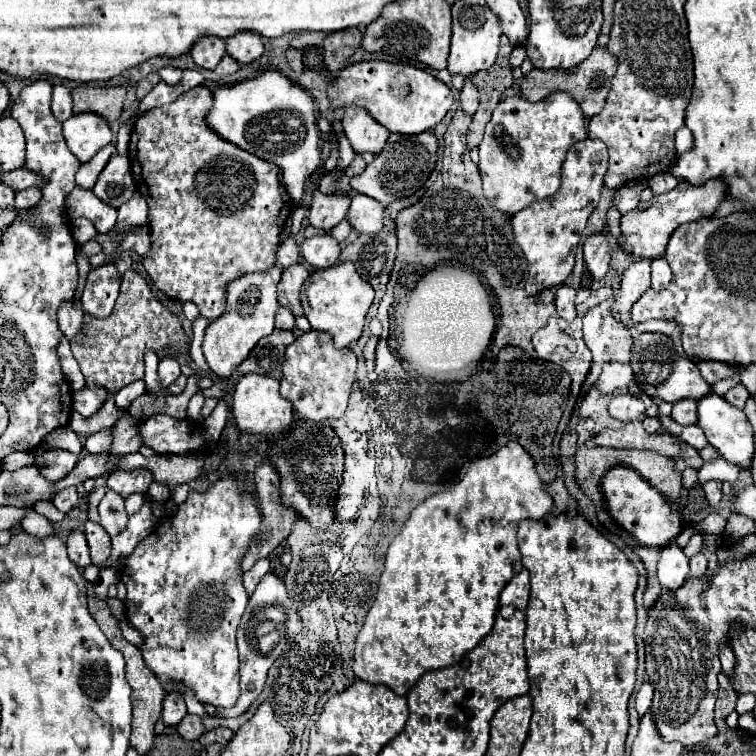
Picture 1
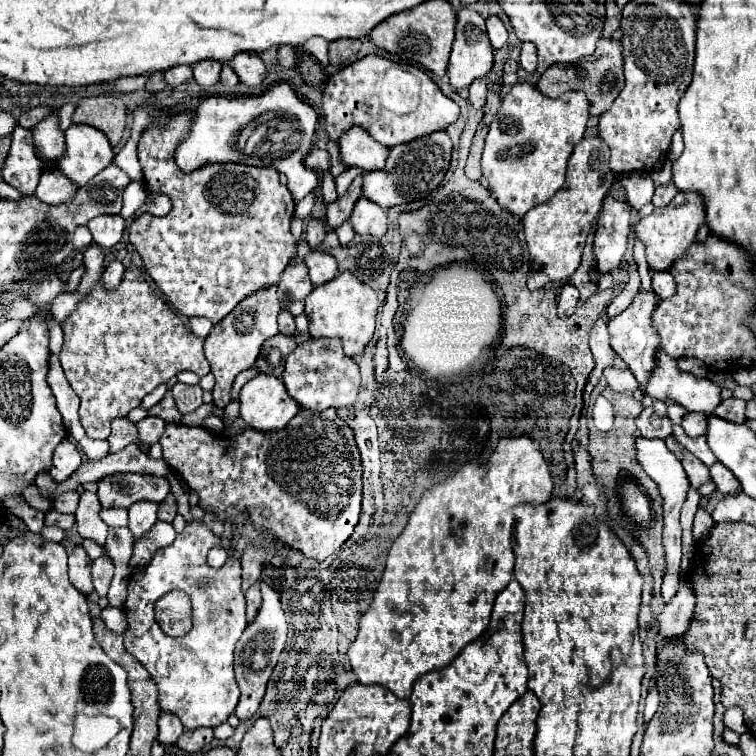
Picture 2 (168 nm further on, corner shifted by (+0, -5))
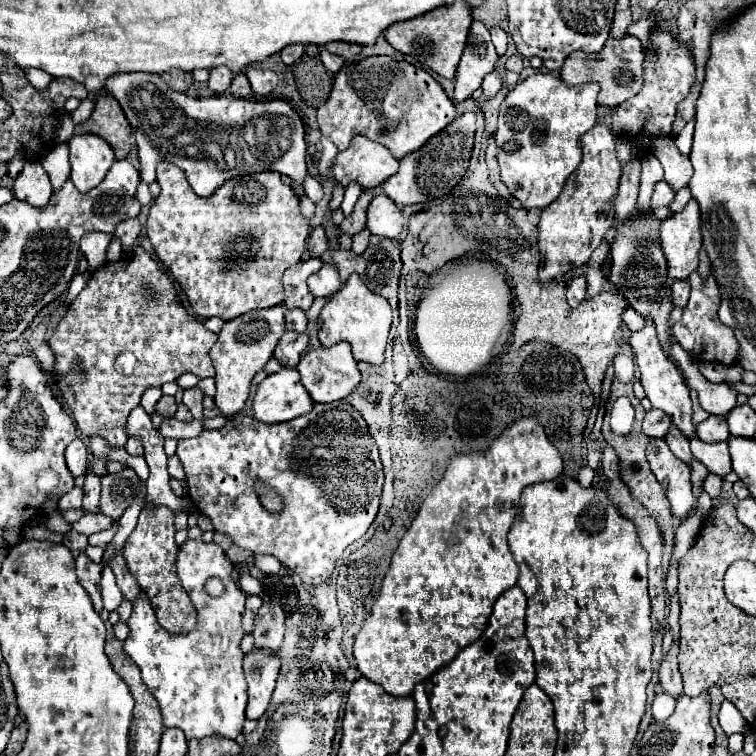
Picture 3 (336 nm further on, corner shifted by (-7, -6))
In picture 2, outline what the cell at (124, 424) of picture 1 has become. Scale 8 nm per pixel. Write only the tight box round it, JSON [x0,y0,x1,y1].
[137,417,165,445]

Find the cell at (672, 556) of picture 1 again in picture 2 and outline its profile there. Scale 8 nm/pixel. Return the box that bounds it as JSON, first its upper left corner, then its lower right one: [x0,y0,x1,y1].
[635,437,689,604]

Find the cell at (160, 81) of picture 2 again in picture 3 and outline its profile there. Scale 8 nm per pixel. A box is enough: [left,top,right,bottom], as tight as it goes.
[160,70,192,92]

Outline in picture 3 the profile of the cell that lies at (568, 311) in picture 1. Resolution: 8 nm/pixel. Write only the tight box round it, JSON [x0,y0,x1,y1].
[566,276,586,308]

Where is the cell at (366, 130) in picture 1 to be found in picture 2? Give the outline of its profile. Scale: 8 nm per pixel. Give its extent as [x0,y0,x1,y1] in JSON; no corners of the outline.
[339,129,389,171]

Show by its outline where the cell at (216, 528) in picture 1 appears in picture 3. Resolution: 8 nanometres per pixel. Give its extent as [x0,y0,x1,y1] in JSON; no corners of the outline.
[124,540,246,740]

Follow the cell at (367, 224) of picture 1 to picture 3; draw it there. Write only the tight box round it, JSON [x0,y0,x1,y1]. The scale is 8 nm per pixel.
[366,192,402,238]

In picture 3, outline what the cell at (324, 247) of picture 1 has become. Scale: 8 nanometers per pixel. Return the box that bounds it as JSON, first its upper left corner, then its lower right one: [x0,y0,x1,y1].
[308,262,340,296]

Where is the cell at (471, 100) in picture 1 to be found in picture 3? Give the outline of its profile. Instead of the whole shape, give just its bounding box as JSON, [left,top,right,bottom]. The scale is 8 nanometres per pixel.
[482,72,502,98]

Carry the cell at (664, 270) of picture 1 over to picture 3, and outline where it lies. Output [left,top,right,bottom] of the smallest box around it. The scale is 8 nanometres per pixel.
[672,280,690,306]

